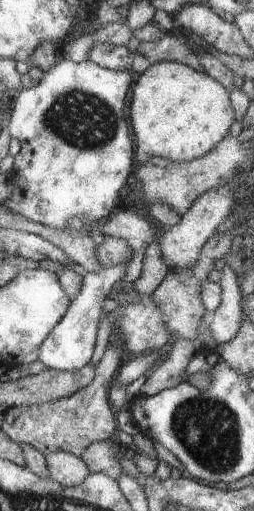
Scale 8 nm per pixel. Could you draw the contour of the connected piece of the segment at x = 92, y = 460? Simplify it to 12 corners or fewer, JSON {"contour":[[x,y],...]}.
{"contour":[[111,439],[88,446],[81,458],[91,473],[114,479],[125,474],[126,451]]}

